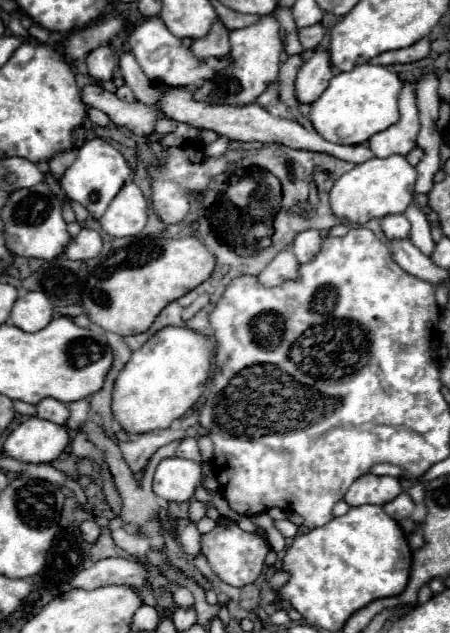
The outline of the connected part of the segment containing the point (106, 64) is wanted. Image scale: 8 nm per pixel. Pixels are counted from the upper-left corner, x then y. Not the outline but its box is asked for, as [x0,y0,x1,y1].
[86,44,116,82]

